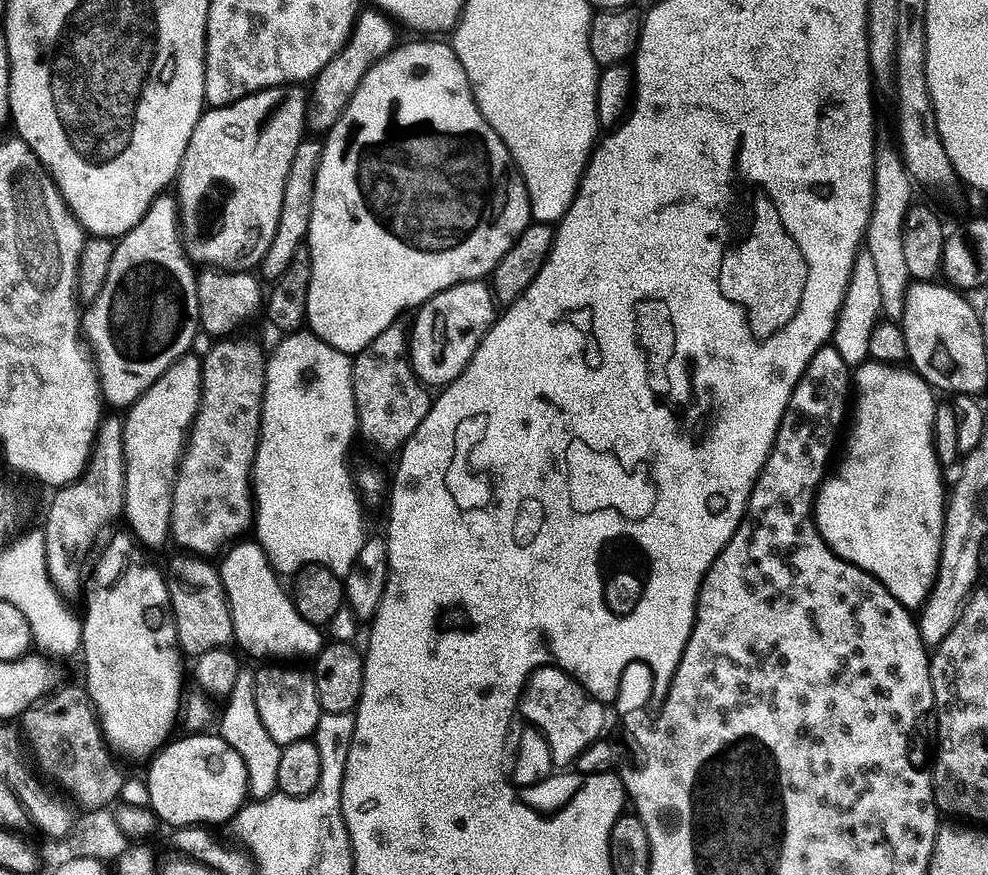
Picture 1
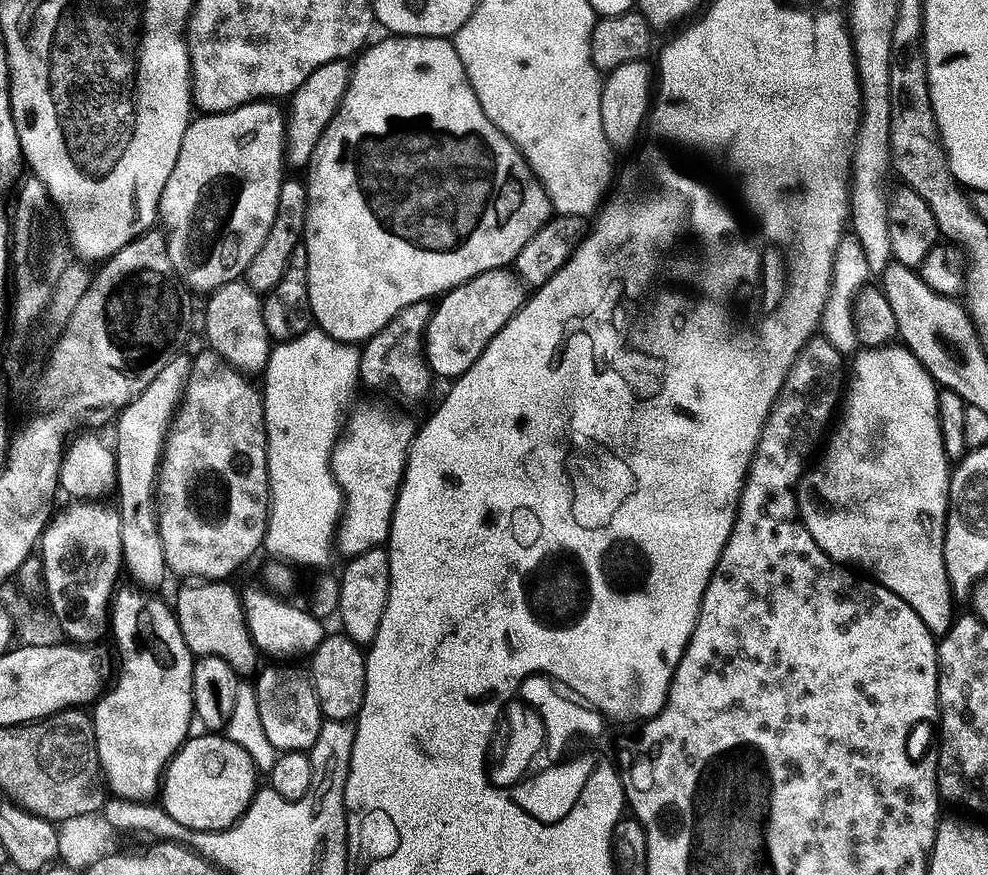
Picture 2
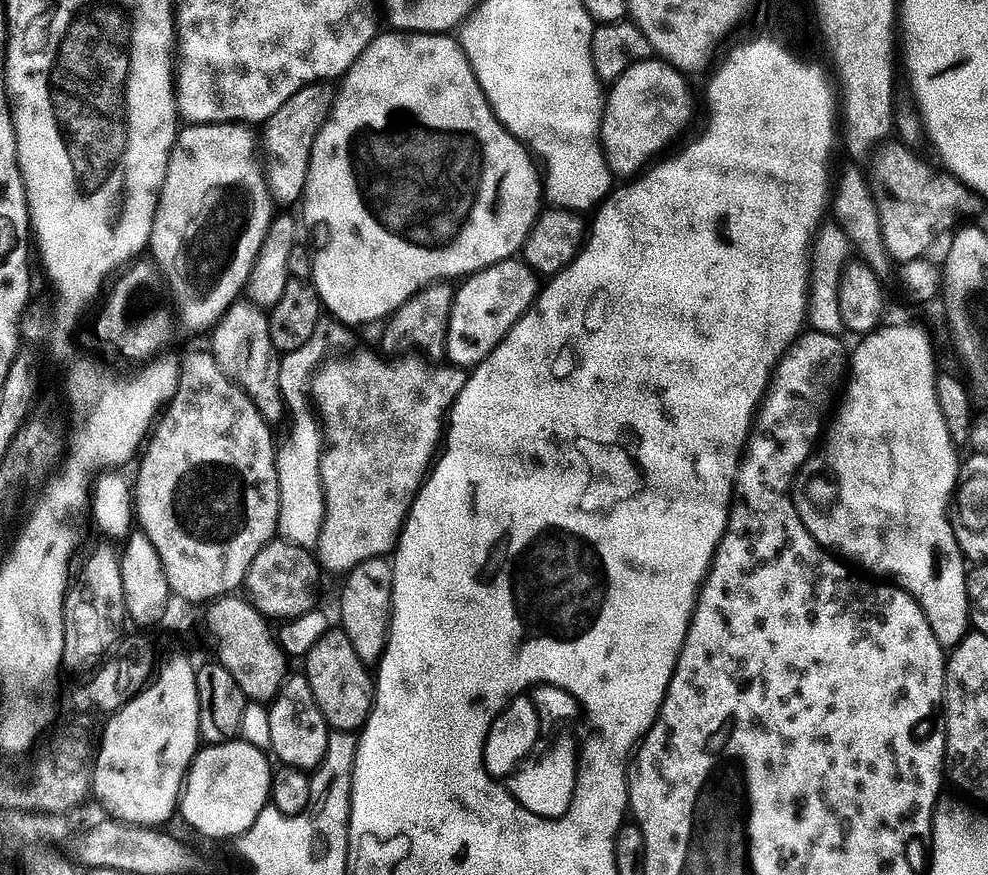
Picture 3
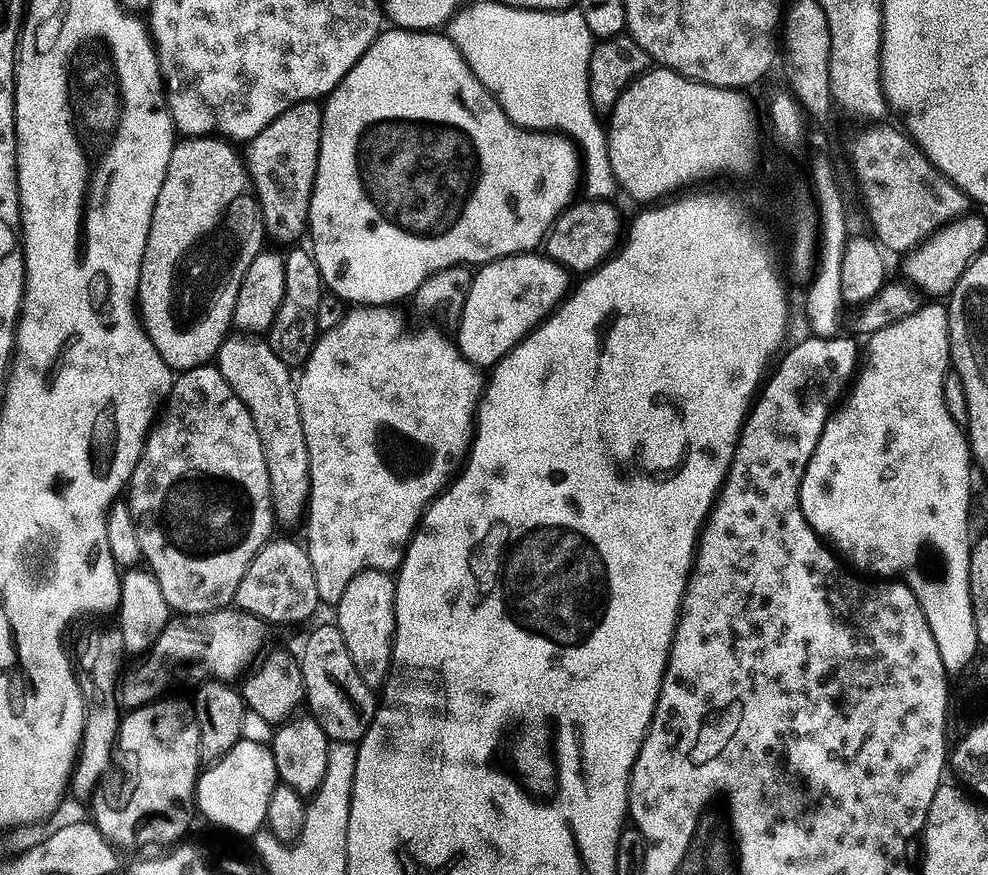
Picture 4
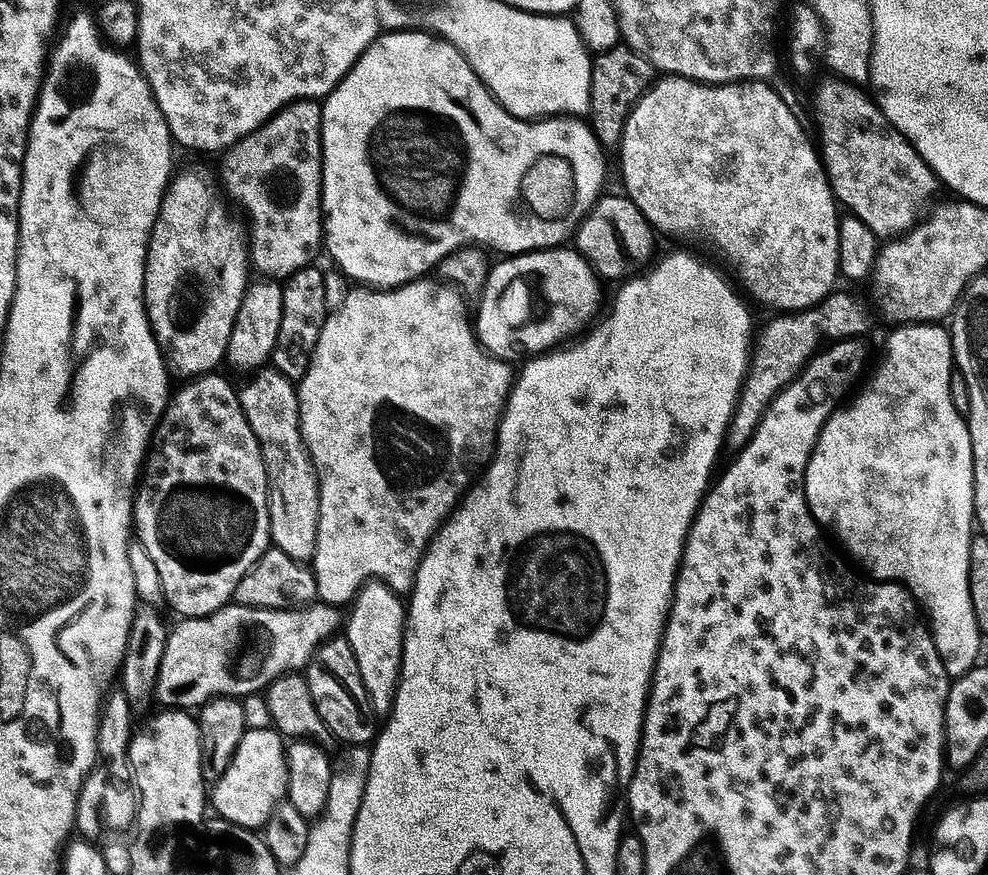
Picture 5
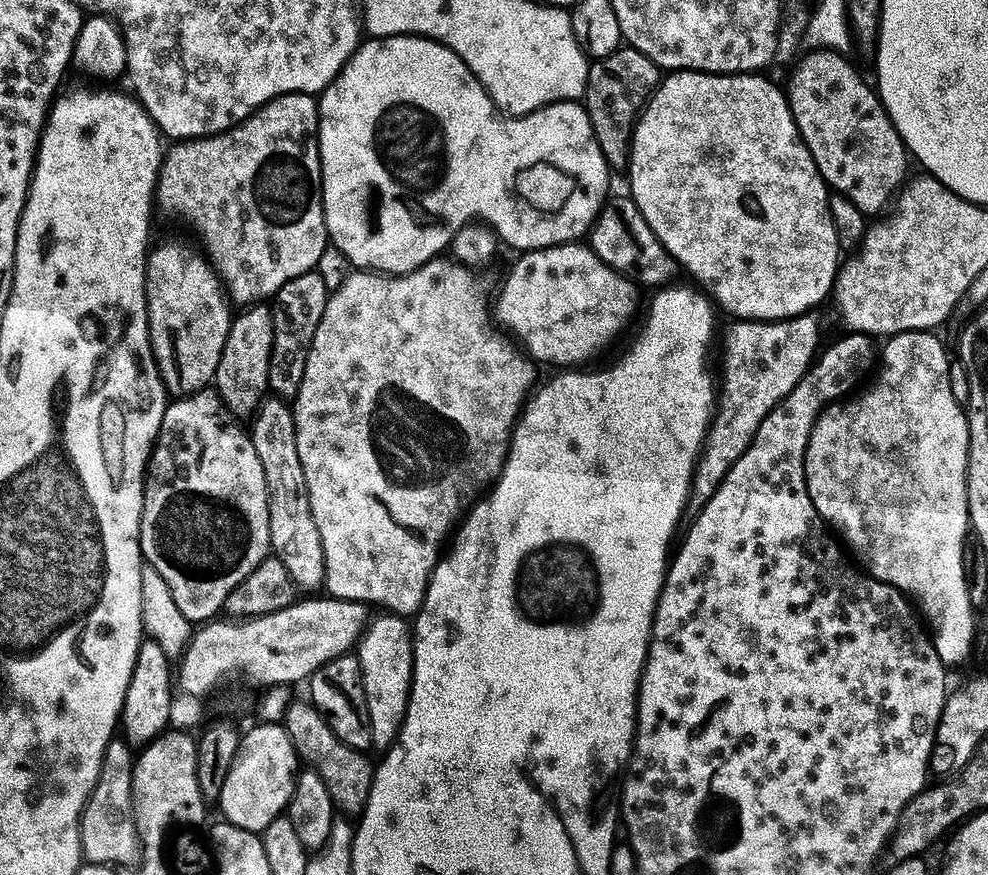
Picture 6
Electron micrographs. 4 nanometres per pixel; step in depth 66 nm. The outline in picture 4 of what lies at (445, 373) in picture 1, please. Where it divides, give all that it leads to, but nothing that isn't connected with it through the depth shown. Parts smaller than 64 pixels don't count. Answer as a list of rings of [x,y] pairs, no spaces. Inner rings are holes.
[[[532,252],[520,253],[510,258],[500,259],[490,266],[479,269],[474,275],[463,297],[464,309],[460,312],[460,329],[454,335],[454,343],[461,356],[481,370],[491,370],[501,358],[520,345],[520,341],[536,327],[543,324],[554,309],[564,300],[560,292],[532,292]]]

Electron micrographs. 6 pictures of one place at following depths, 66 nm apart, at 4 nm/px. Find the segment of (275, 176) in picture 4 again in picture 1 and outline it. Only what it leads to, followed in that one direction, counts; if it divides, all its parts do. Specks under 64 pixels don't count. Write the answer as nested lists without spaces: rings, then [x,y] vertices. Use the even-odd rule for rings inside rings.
[[[379,10],[361,11],[354,34],[350,38],[348,45],[342,49],[322,70],[314,81],[314,87],[310,90],[310,103],[308,105],[308,128],[311,131],[327,134],[332,131],[332,127],[342,118],[342,114],[350,106],[358,86],[370,74],[370,70],[379,60],[386,58],[398,46],[396,40],[396,28],[392,17],[384,15]],[[396,27],[396,28],[395,28]]]

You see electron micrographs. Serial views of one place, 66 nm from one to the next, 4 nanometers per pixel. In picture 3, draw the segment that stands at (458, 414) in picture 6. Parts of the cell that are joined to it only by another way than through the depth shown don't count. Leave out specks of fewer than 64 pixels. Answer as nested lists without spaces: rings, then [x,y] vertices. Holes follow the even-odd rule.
[[[368,352],[349,360],[333,359],[321,367],[312,381],[311,397],[322,421],[325,442],[320,458],[324,525],[315,546],[325,573],[353,572],[362,562],[387,557],[395,549],[408,518],[408,509],[441,447],[446,417],[464,389],[466,376],[461,369],[455,366],[431,368],[420,360],[408,359],[412,358],[396,358],[393,364],[387,364]]]

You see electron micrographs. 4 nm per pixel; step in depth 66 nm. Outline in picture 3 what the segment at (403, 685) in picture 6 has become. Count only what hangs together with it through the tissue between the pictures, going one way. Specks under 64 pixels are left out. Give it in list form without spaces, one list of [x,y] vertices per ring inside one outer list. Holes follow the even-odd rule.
[[[387,559],[367,560],[362,562],[353,572],[343,577],[344,589],[340,592],[340,620],[344,632],[350,638],[354,650],[358,650],[358,658],[372,666],[384,653],[388,641],[388,626],[392,622],[392,587],[394,574],[391,563]]]

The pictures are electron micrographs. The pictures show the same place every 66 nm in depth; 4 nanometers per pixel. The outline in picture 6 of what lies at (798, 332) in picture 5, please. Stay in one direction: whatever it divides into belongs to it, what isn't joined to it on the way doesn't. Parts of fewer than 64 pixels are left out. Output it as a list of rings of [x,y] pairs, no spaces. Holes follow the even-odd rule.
[[[809,314],[807,316],[799,316],[798,318],[790,318],[789,320],[749,320],[747,322],[737,323],[735,325],[737,328],[729,334],[728,345],[724,348],[724,380],[722,376],[722,387],[718,392],[716,415],[712,418],[712,426],[708,430],[708,443],[704,446],[700,462],[696,465],[696,474],[692,477],[692,498],[690,504],[693,509],[699,510],[705,508],[712,501],[714,494],[720,488],[721,482],[730,474],[730,470],[734,470],[734,466],[740,461],[742,454],[746,454],[746,450],[750,450],[750,446],[754,442],[758,430],[762,430],[762,422],[766,422],[766,418],[770,418],[772,411],[804,380],[804,375],[812,367],[822,348],[822,343],[820,344],[820,320],[818,317],[819,315]]]

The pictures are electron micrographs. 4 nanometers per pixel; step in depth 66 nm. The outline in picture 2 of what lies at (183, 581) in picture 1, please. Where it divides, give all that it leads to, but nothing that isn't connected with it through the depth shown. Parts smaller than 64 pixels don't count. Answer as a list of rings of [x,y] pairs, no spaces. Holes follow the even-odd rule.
[[[188,582],[185,585],[174,599],[174,611],[180,620],[182,638],[186,638],[186,646],[190,646],[192,655],[222,658],[222,662],[234,666],[241,678],[251,677],[262,656],[248,629],[241,593],[236,593],[228,582]]]

